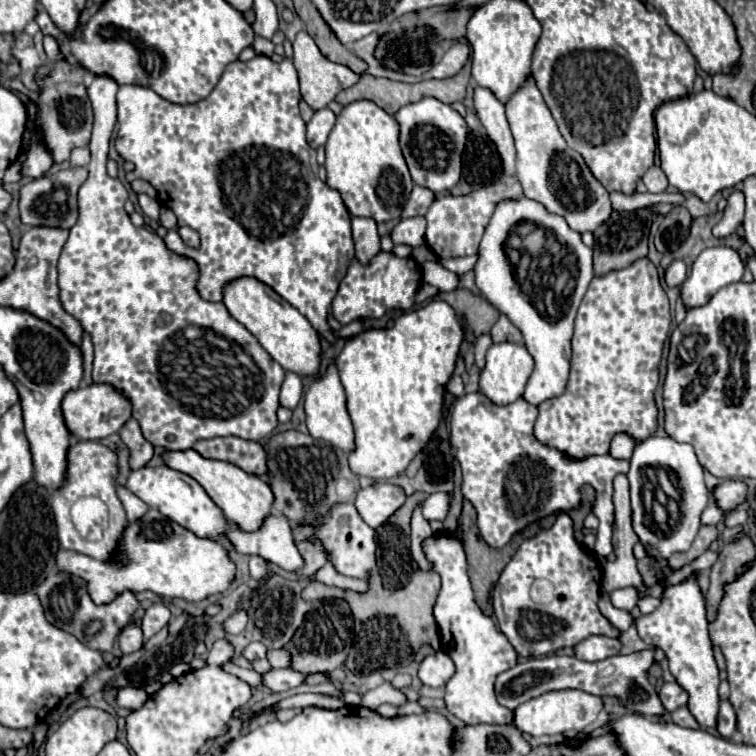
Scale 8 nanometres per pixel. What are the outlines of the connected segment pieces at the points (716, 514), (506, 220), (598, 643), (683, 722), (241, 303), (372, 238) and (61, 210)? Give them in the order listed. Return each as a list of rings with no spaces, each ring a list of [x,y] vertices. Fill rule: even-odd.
[[[709,498],[709,504],[701,514],[701,524],[719,524],[721,518],[723,518],[723,510],[717,506],[715,498]]]
[[[525,196],[519,200],[511,200],[511,198],[501,200],[485,228],[483,240],[479,244],[479,260],[475,264],[475,282],[481,294],[521,330],[525,348],[535,360],[535,370],[523,394],[523,398],[529,404],[537,406],[543,402],[543,398],[555,398],[563,394],[563,388],[569,376],[573,320],[585,296],[587,284],[591,282],[591,276],[593,276],[591,254],[593,254],[591,248],[581,242],[579,232],[571,230],[563,216],[547,212],[547,208],[541,202],[525,198]],[[487,232],[497,232],[497,238],[487,238]]]
[[[589,636],[583,642],[575,646],[575,658],[579,660],[605,660],[609,656],[615,656],[621,648],[621,642],[607,636]]]
[[[687,706],[677,708],[675,712],[671,712],[671,720],[673,720],[673,722],[679,722],[679,725],[683,727],[692,729],[697,729],[699,727],[698,722],[693,716],[691,716],[691,712],[689,712]]]
[[[243,278],[235,280],[235,284],[227,284],[223,302],[229,314],[235,320],[239,320],[271,354],[271,358],[277,360],[287,372],[311,378],[319,376],[319,366],[321,366],[319,332],[309,324],[309,320],[299,310],[287,304],[275,290],[267,288],[267,284],[259,284],[259,280]]]
[[[353,218],[353,240],[357,250],[357,260],[363,264],[375,256],[375,252],[381,250],[379,246],[379,234],[377,234],[377,222],[373,218]]]
[[[71,166],[67,170],[59,170],[55,174],[39,178],[39,180],[35,178],[35,180],[27,182],[21,188],[21,196],[19,196],[21,222],[29,224],[29,226],[47,224],[47,226],[59,226],[59,228],[71,228],[71,224],[75,224],[75,220],[79,216],[79,212],[77,212],[77,190],[85,180],[87,180],[87,170]]]

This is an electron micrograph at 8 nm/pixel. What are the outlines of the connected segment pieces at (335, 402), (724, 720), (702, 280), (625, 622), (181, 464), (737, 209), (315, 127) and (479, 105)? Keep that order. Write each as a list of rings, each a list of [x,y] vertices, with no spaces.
[[[329,366],[323,378],[315,380],[309,390],[305,392],[305,414],[307,414],[307,428],[313,438],[325,440],[341,448],[343,452],[353,452],[355,450],[355,432],[353,432],[353,422],[347,412],[347,400],[345,400],[345,390],[341,386],[339,374],[335,366]]]
[[[723,700],[721,702],[721,710],[719,710],[719,720],[717,720],[717,732],[723,738],[731,738],[737,732],[737,718],[735,718],[735,710],[733,706]]]
[[[717,246],[703,250],[691,268],[691,274],[679,286],[683,306],[687,310],[705,306],[723,286],[739,282],[743,270],[745,264],[733,248]]]
[[[605,590],[601,592],[599,608],[601,608],[603,616],[607,616],[607,618],[611,620],[611,624],[615,624],[615,628],[619,628],[621,632],[623,632],[623,630],[627,630],[627,628],[629,628],[629,624],[633,622],[633,618],[631,618],[631,614],[629,614],[629,612],[625,612],[625,610],[617,610],[617,608],[609,602],[609,598],[607,598]]]
[[[195,450],[167,452],[165,462],[169,468],[195,478],[203,486],[207,496],[223,510],[227,520],[235,522],[245,532],[259,530],[263,526],[265,518],[271,514],[275,494],[273,494],[271,486],[259,476],[247,476],[247,472],[243,472],[241,468],[235,468],[233,464],[223,464],[219,460],[203,460],[203,456],[199,456]]]
[[[733,190],[729,200],[727,200],[727,208],[723,212],[721,222],[717,222],[713,226],[713,236],[715,238],[727,238],[731,236],[737,226],[743,222],[743,214],[745,214],[745,204],[743,204],[743,192]]]
[[[321,108],[307,122],[307,142],[311,148],[319,148],[327,142],[327,136],[335,124],[335,114],[329,108]]]
[[[475,88],[475,110],[487,130],[487,136],[495,142],[503,164],[503,176],[515,176],[515,144],[505,118],[505,106],[487,92],[487,88]]]

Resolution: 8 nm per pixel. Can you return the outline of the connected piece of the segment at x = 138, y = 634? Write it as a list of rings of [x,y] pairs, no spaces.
[[[127,626],[119,634],[119,648],[123,654],[137,652],[143,646],[143,632],[139,626]]]

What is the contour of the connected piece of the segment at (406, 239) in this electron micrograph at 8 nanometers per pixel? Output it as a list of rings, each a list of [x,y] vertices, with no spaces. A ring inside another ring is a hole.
[[[403,218],[391,232],[391,238],[395,244],[409,244],[409,246],[421,246],[425,242],[425,218]]]

